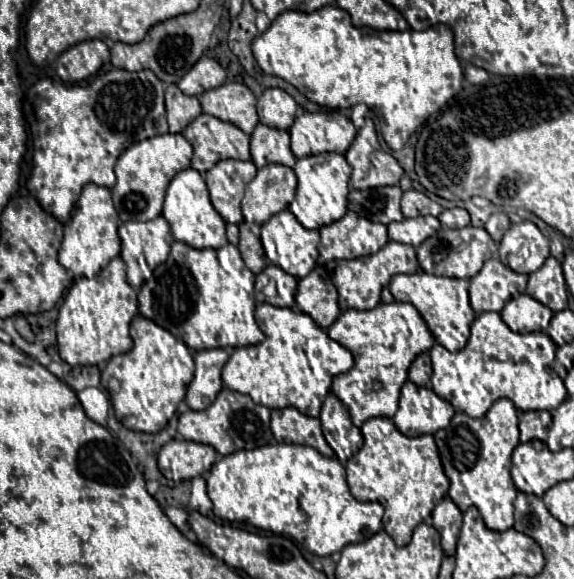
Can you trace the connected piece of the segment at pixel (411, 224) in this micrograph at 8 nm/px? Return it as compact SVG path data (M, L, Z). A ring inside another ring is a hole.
M418 216L416 218L404 218L402 222L388 224L388 236L394 242L420 246L428 236L434 235L441 227L437 217Z

